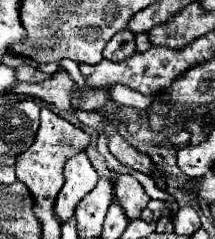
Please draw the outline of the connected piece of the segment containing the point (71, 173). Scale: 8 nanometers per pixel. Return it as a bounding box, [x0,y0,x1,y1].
[54,151,98,223]

